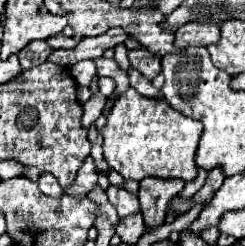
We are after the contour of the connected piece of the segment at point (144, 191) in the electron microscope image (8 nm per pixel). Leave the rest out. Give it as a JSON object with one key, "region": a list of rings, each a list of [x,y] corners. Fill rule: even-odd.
{"region":[[[148,178],[148,182],[140,182],[138,198],[148,228],[158,228],[164,224],[168,204],[182,188],[184,182],[160,182],[160,178]]]}

